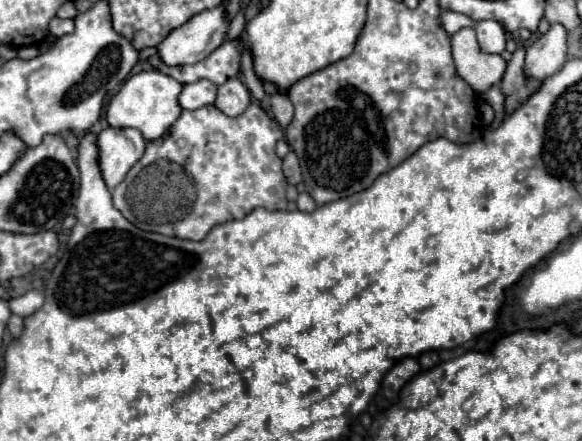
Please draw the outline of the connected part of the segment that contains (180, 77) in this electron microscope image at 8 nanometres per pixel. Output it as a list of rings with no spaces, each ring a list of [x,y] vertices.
[[[231,41],[227,45],[217,47],[209,57],[205,57],[199,63],[193,65],[179,65],[179,67],[167,67],[163,63],[157,65],[165,75],[173,77],[179,83],[193,83],[199,79],[209,79],[215,85],[223,85],[229,77],[237,77],[239,63],[241,63],[241,51],[243,45]]]

